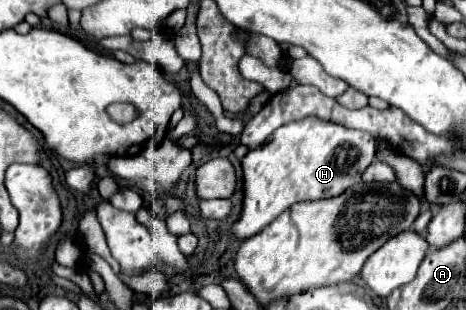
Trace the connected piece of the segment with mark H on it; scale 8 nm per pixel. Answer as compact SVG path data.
M307 117L279 127L261 147L241 159L243 169L243 211L229 227L235 239L247 239L267 227L285 209L301 201L337 197L361 181L363 171L375 161L375 139L365 131Z

